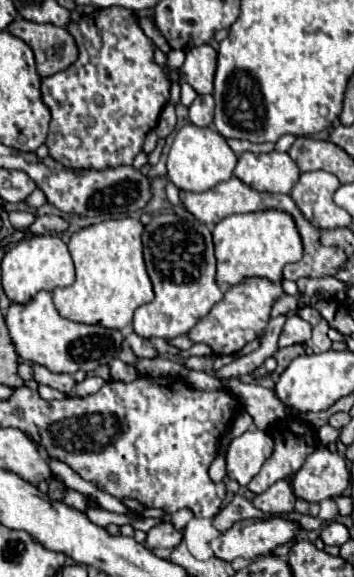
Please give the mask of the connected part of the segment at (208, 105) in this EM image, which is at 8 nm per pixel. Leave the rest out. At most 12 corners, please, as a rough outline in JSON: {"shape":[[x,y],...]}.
{"shape":[[198,96],[188,110],[196,126],[214,120],[212,96]]}

